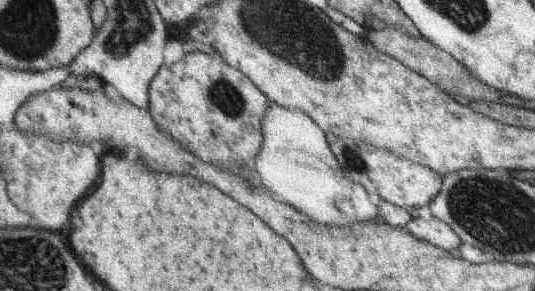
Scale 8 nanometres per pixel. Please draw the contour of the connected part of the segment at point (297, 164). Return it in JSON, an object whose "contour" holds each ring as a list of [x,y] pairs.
{"contour":[[[273,100],[268,101],[270,106],[262,122],[264,142],[256,162],[258,178],[264,188],[278,200],[302,211],[312,222],[316,221],[323,225],[353,225],[377,221],[378,217],[382,217],[377,208],[377,200],[370,196],[369,191],[361,183],[357,183],[344,172],[330,148],[326,132],[317,125],[317,122],[302,110],[287,109],[274,103]]]}

